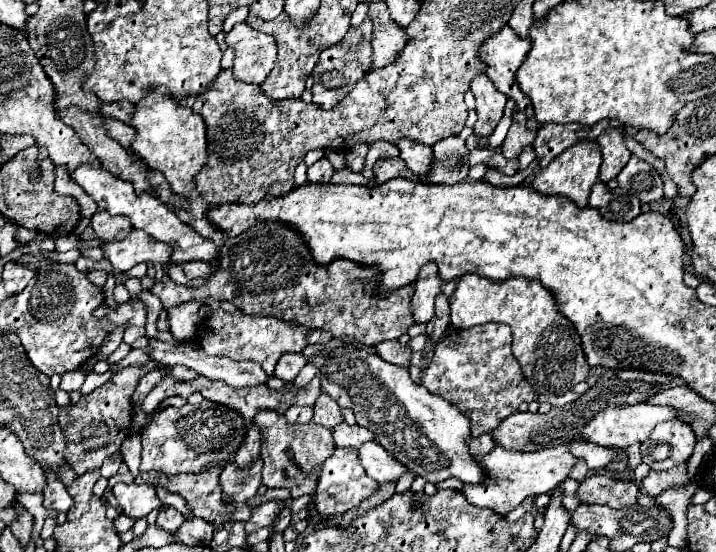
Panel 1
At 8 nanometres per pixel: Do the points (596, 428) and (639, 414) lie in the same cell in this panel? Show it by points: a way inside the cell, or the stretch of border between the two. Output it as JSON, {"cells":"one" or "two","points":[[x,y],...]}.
{"cells":"one","points":[[619,425]]}

